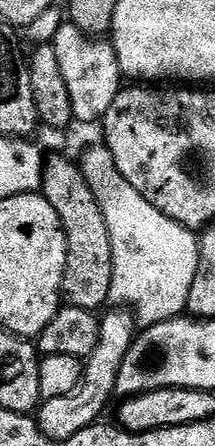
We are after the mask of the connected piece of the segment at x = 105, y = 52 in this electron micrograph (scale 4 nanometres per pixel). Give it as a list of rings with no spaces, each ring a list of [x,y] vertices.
[[[70,20],[64,24],[54,32],[51,44],[55,48],[55,56],[59,56],[59,69],[71,96],[71,112],[78,123],[100,123],[117,93],[123,89],[123,75],[115,48],[112,41],[89,37]]]

